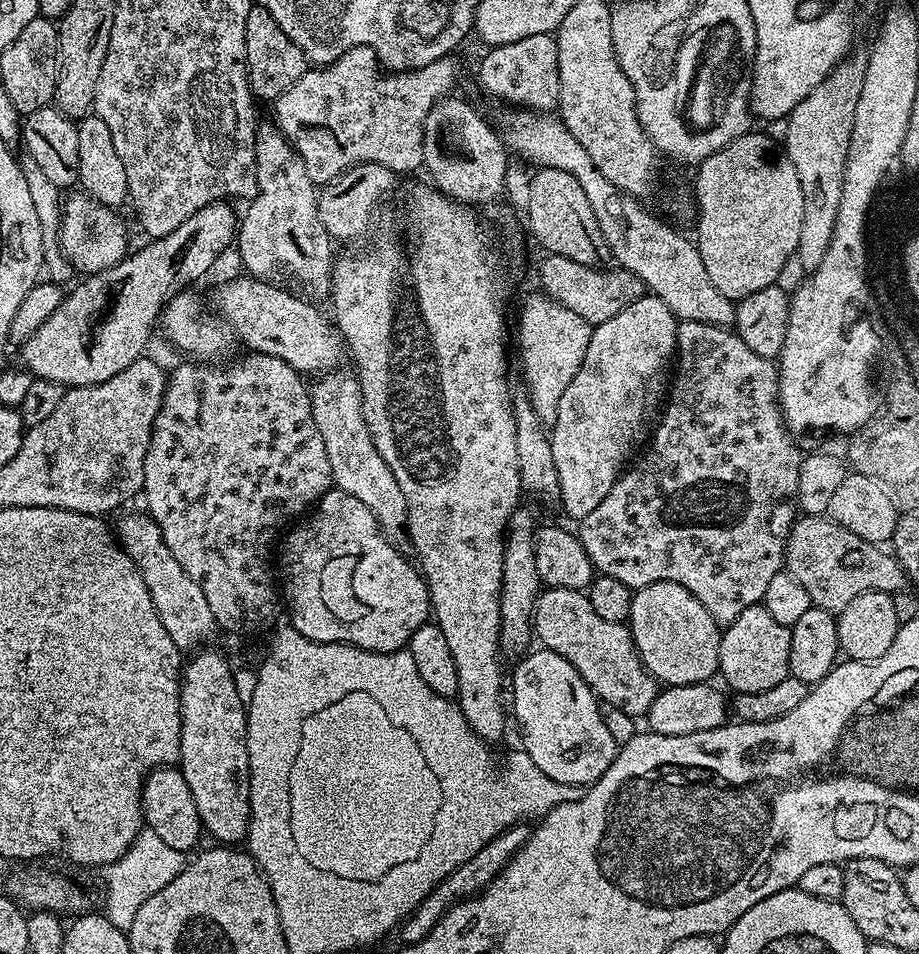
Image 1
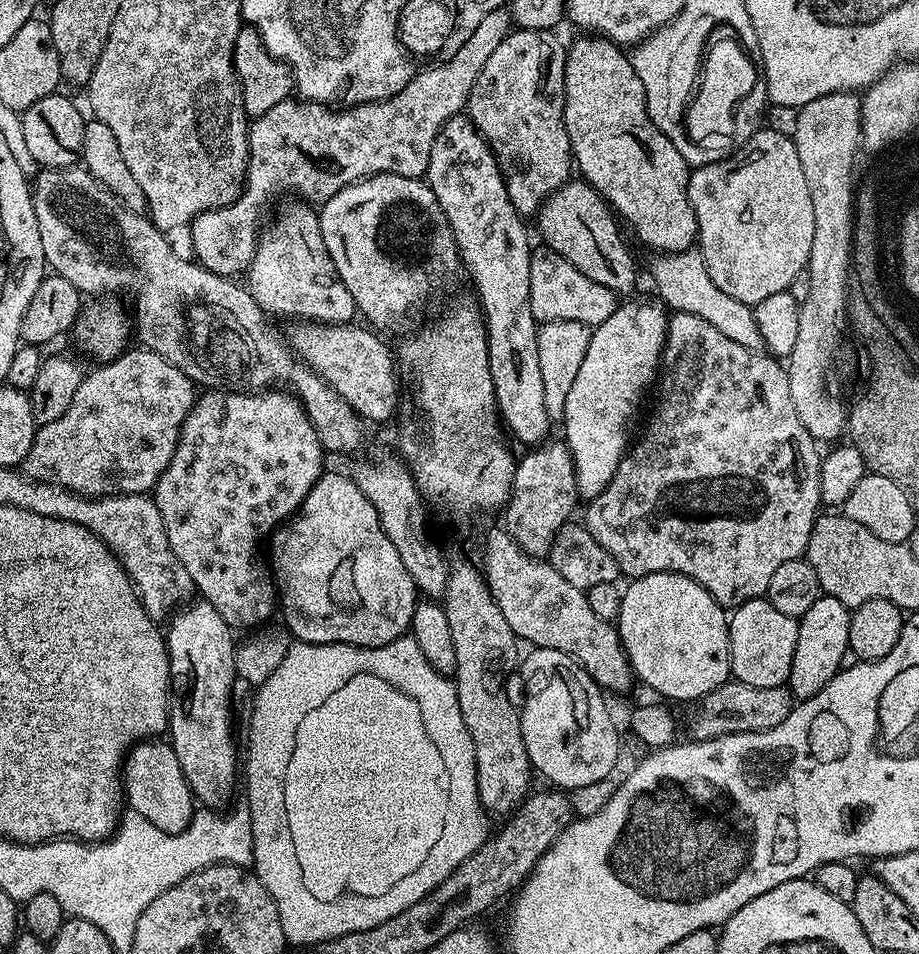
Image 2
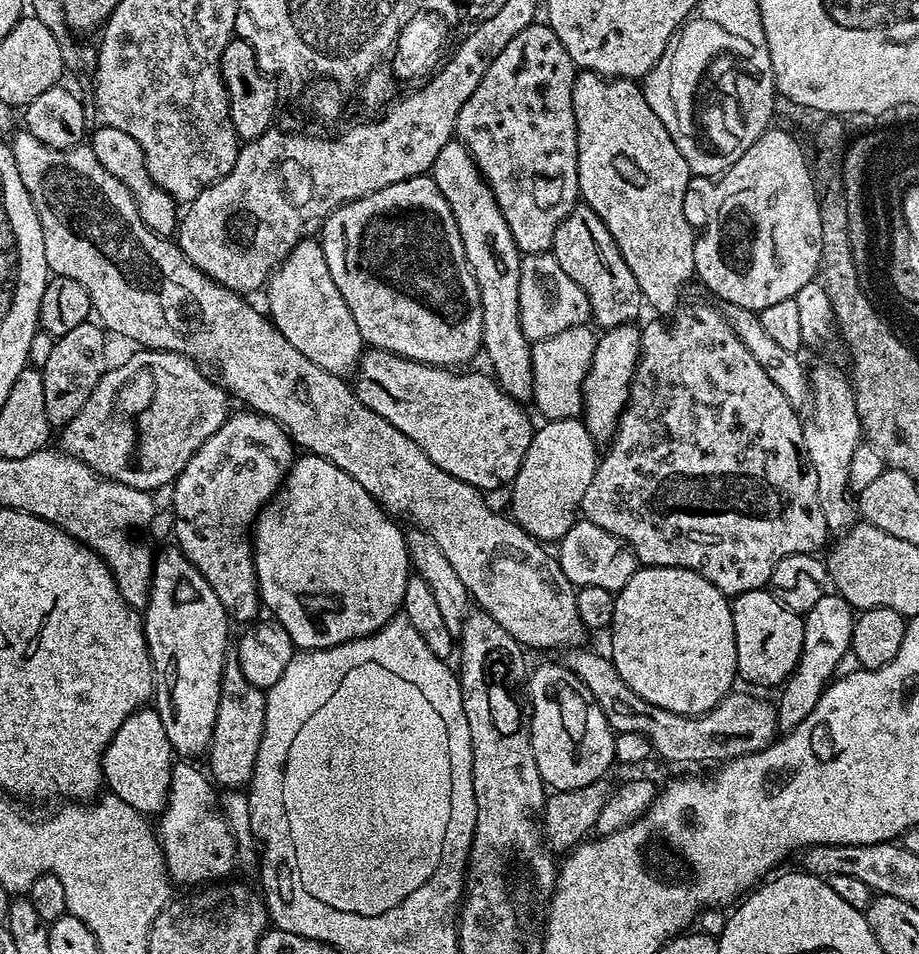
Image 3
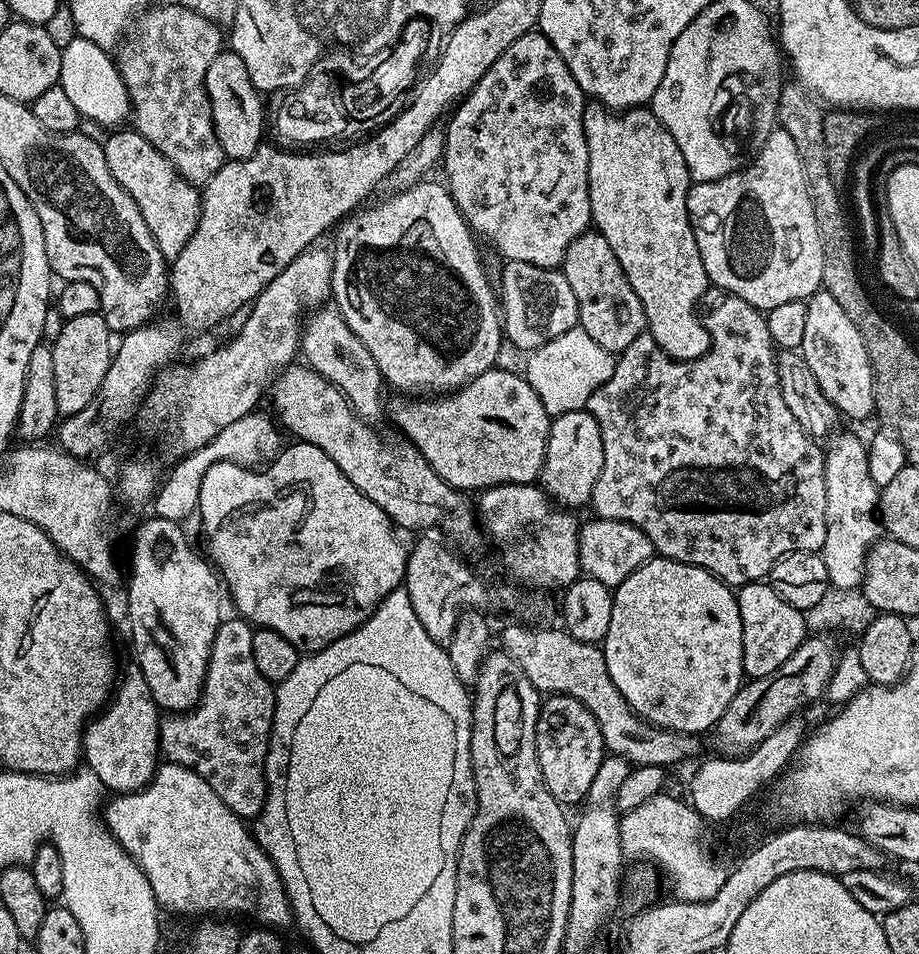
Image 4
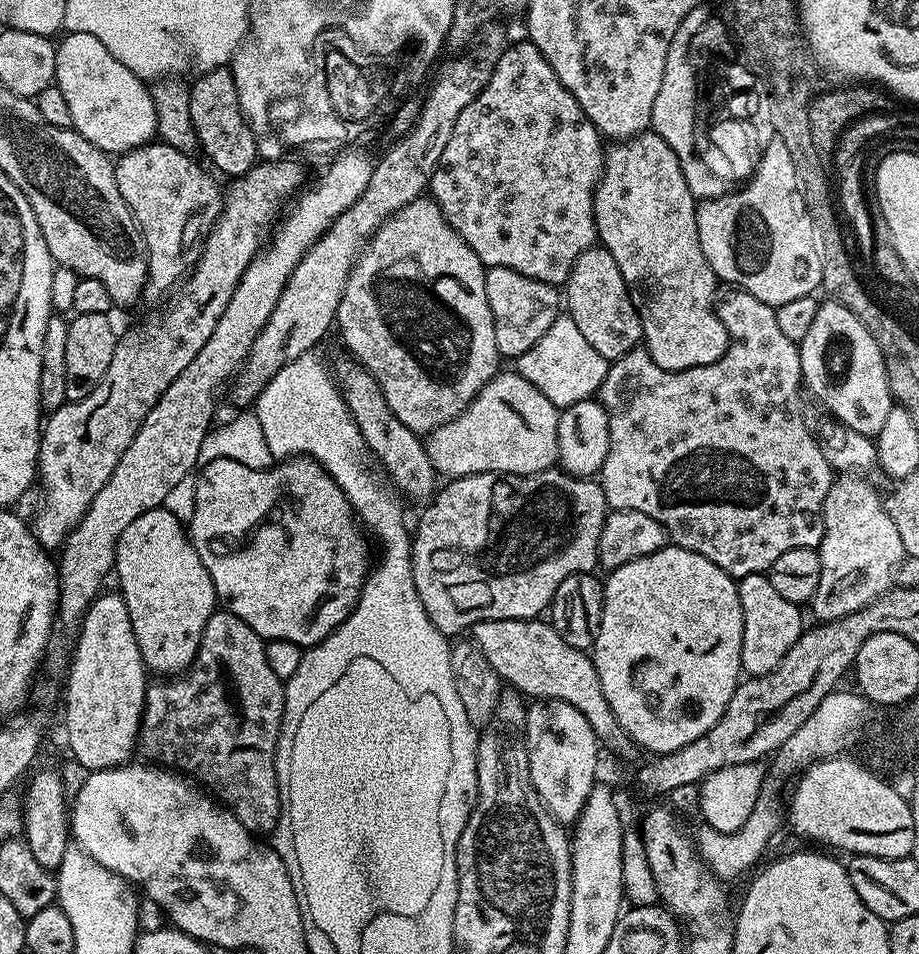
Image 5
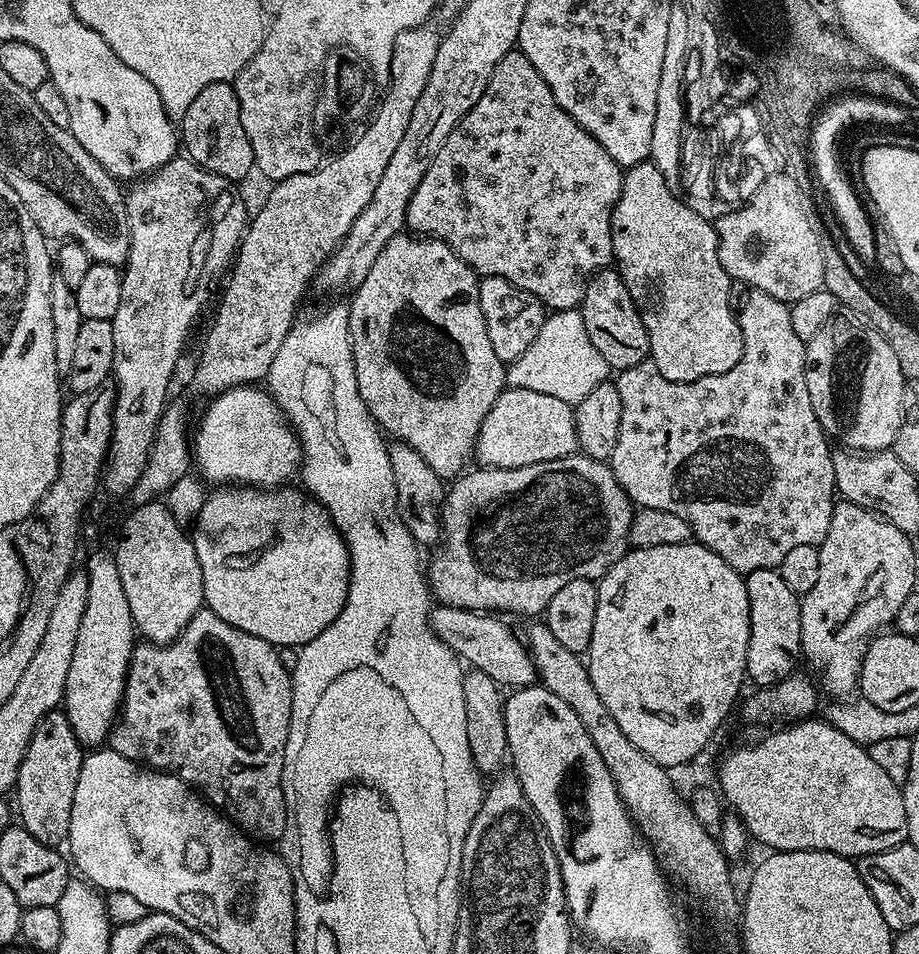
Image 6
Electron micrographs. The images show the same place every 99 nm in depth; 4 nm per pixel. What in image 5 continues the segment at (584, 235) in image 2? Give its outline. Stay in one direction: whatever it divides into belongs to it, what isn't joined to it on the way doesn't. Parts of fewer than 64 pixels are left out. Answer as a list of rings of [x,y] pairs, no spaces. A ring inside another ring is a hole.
[[[602,246],[586,249],[578,262],[574,262],[566,291],[567,315],[572,317],[574,326],[578,326],[578,331],[585,336],[586,342],[590,342],[590,346],[594,346],[594,350],[598,350],[604,360],[611,362],[622,358],[622,354],[643,341],[640,315],[622,278],[622,270],[618,270],[614,254],[610,254]]]

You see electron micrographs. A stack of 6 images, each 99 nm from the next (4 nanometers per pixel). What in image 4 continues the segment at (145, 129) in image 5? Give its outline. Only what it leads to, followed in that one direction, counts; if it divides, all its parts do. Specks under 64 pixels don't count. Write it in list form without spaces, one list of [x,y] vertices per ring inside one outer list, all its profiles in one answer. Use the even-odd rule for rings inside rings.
[[[72,38],[68,45],[63,45],[60,57],[62,70],[58,86],[66,90],[70,102],[74,102],[74,110],[78,110],[81,117],[88,119],[89,116],[100,124],[112,124],[108,126],[120,126],[123,120],[125,123],[129,119],[128,91],[115,59],[105,49],[94,46],[89,40]]]

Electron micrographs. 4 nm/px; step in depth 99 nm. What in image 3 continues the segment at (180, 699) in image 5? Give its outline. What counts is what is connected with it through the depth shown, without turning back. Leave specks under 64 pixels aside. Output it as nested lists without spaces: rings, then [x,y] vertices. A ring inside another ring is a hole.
[[[237,659],[225,660],[218,698],[218,718],[214,722],[214,734],[206,753],[207,771],[221,789],[240,790],[252,782],[254,762],[258,758],[258,746],[262,742],[266,722],[265,695],[265,689],[256,688],[246,680]]]

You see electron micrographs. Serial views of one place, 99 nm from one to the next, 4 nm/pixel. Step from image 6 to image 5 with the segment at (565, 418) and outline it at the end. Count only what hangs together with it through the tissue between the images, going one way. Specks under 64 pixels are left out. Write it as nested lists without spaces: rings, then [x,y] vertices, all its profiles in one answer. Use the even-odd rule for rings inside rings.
[[[515,370],[501,371],[493,380],[486,382],[486,386],[482,386],[482,390],[473,398],[463,414],[427,433],[428,457],[437,473],[444,478],[487,472],[500,472],[503,476],[534,474],[557,463],[556,435],[559,421],[560,412],[554,402],[550,402],[550,398],[546,398],[546,394],[538,390],[538,386],[526,382],[526,378],[522,378]]]

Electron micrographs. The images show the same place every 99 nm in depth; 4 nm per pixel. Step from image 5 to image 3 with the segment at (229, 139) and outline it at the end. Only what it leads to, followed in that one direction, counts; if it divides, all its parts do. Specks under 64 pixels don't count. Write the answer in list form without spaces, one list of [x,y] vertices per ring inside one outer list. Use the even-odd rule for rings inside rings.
[[[233,38],[230,41],[226,50],[222,50],[220,73],[228,91],[230,118],[234,122],[237,137],[241,141],[247,142],[258,138],[263,132],[269,131],[278,116],[278,85],[258,66],[258,58],[254,58],[254,50],[250,46],[250,42],[239,38]]]

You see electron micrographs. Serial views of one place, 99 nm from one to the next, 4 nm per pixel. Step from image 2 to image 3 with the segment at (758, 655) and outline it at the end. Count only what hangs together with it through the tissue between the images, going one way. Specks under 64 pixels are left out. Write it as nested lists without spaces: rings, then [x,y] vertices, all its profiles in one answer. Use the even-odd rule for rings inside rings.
[[[759,588],[735,597],[731,601],[734,618],[734,642],[736,643],[736,675],[748,684],[757,684],[760,688],[772,688],[783,685],[788,675],[796,669],[802,654],[802,638],[804,637],[804,621],[801,613],[792,612],[771,591]]]

